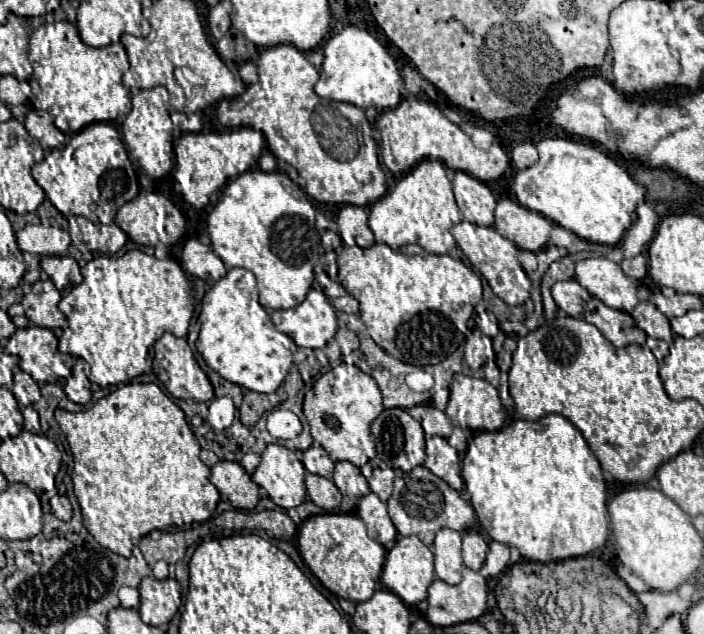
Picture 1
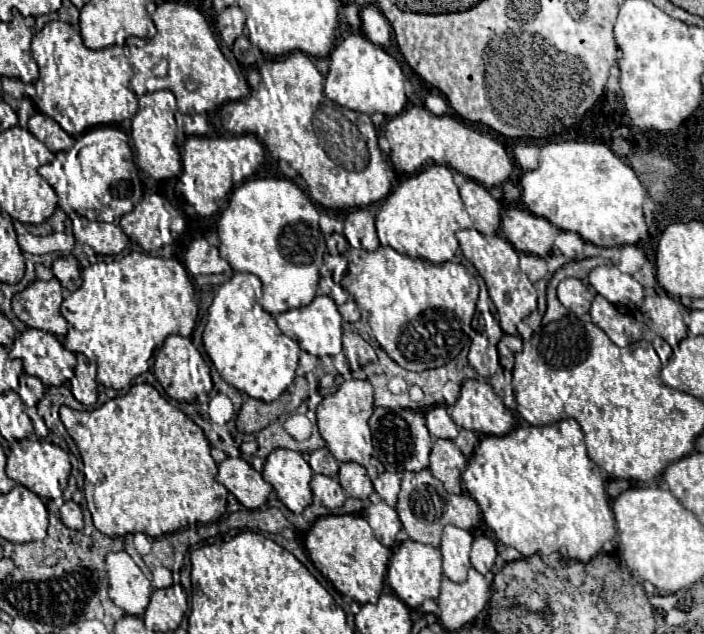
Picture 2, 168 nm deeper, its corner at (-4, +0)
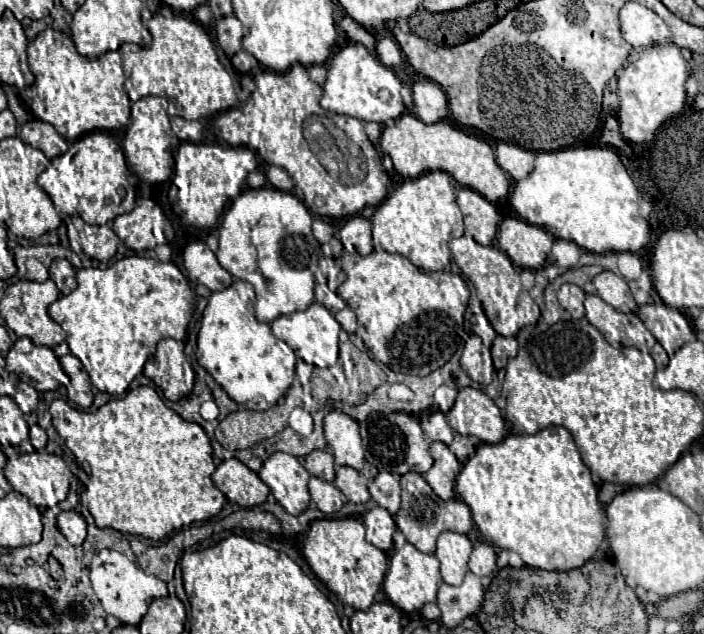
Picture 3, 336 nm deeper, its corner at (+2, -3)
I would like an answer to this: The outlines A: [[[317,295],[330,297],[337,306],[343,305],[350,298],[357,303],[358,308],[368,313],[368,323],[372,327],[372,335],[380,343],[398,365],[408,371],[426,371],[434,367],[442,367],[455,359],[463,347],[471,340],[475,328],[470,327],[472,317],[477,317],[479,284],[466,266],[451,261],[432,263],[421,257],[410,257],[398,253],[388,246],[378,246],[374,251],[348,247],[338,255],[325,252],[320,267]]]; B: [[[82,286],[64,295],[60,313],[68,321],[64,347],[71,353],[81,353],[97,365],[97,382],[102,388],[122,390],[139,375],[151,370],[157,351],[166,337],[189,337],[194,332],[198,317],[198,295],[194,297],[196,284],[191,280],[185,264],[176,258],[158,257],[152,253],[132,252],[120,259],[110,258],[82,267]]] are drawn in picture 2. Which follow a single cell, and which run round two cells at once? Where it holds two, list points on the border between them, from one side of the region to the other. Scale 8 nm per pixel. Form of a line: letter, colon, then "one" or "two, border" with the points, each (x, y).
A: two, border (344, 252), (347, 259), (347, 271), (343, 275), (340, 285), (352, 297)
B: one

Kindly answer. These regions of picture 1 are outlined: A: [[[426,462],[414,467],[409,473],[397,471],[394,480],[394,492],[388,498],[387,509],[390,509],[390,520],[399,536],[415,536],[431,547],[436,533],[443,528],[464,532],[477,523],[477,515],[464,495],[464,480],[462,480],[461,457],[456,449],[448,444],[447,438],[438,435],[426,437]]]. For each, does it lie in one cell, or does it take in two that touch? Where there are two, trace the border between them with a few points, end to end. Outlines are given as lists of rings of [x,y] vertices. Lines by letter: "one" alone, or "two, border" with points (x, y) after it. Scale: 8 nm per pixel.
A: two, border (424, 466), (452, 488), (462, 493)

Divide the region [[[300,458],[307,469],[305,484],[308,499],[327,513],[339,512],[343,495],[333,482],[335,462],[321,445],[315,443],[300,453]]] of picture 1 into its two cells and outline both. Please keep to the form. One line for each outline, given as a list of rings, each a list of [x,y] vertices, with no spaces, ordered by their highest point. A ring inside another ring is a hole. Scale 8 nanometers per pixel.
[[[314,443],[309,449],[300,453],[300,458],[307,472],[333,480],[335,462],[321,445]]]
[[[307,472],[305,484],[308,499],[315,505],[327,513],[339,512],[343,495],[340,494],[333,480]]]

